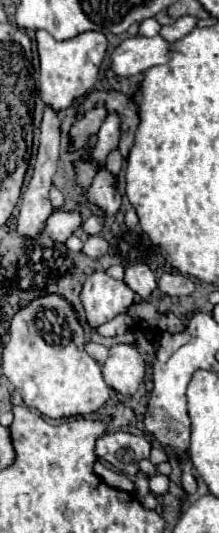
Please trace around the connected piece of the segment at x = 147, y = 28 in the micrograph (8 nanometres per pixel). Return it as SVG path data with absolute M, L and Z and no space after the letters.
M151 17L151 19L145 19L145 21L141 23L139 35L143 35L143 37L155 37L155 35L159 33L159 29L161 29L161 25Z

